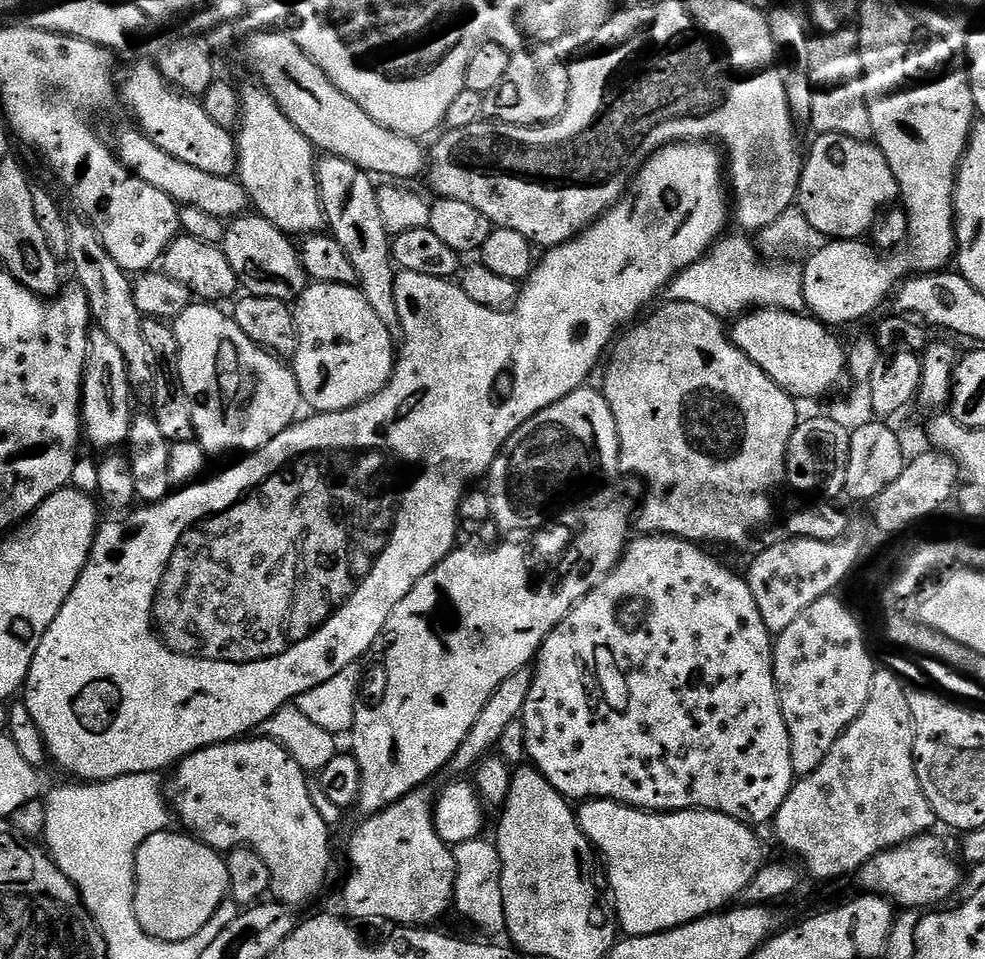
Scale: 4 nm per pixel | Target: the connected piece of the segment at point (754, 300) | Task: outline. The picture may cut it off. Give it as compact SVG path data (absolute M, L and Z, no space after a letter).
M742 234L735 235L718 240L698 263L680 272L666 289L667 299L693 303L721 318L757 308L781 308L784 312L803 313L803 269L792 264L794 262L768 264L751 239Z

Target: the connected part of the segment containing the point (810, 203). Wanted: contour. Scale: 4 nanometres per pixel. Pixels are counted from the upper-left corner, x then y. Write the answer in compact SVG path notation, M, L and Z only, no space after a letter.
M842 134L817 135L812 149L807 149L803 157L804 169L800 171L800 185L796 191L796 204L806 216L813 233L821 232L824 238L832 242L856 242L867 237L876 226L882 213L889 206L897 203L900 187L882 154L875 143Z

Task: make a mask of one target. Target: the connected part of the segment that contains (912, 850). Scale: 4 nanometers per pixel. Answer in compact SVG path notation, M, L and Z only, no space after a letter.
M936 834L915 836L897 848L888 848L864 863L858 879L865 893L886 896L904 910L932 910L960 888L960 868Z

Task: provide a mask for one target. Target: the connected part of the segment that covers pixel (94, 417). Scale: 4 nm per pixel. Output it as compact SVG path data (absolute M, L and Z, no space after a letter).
M93 327L88 333L88 353L84 367L82 385L82 432L96 448L116 450L128 439L130 422L134 415L132 388L128 378L128 367L122 350L106 334L106 330Z

